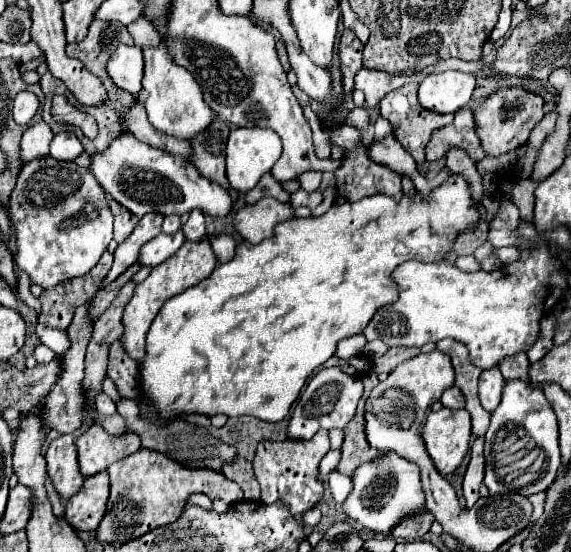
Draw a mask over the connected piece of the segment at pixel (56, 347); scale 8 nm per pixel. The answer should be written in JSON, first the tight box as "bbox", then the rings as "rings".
{"bbox":[35,323,70,355],"rings":[[[37,323],[35,331],[42,344],[52,349],[57,355],[64,353],[70,347],[66,330],[54,329]]]}

